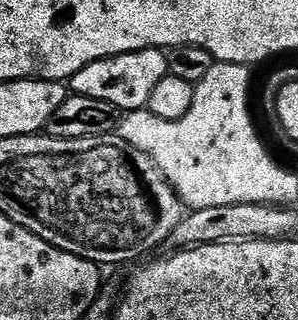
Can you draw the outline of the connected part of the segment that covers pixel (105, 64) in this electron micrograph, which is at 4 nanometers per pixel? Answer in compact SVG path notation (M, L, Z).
M160 48L134 51L124 55L114 55L108 59L98 59L76 75L71 76L69 87L81 97L93 97L97 101L109 101L109 105L117 105L119 110L141 111L146 108L149 97L153 97L153 89L168 75L167 57Z

